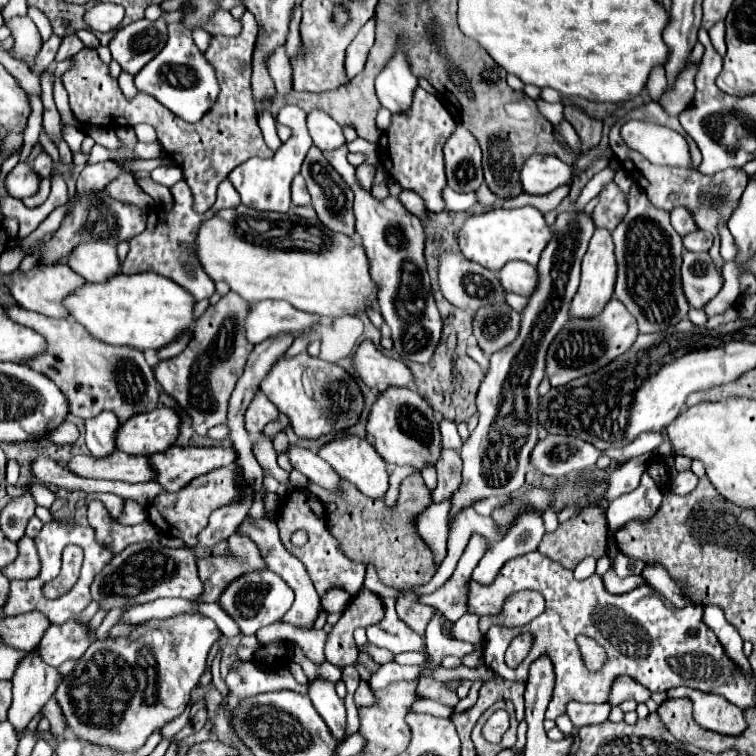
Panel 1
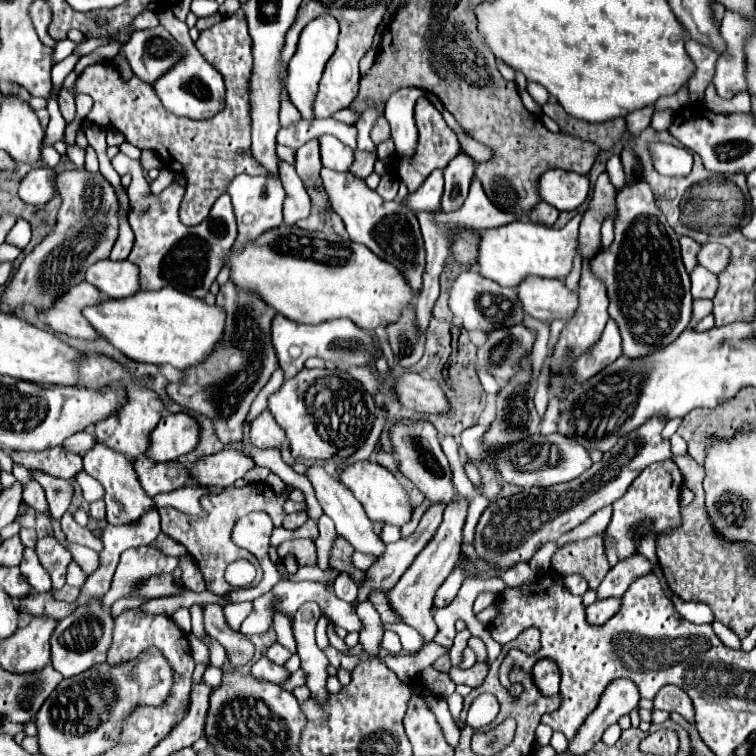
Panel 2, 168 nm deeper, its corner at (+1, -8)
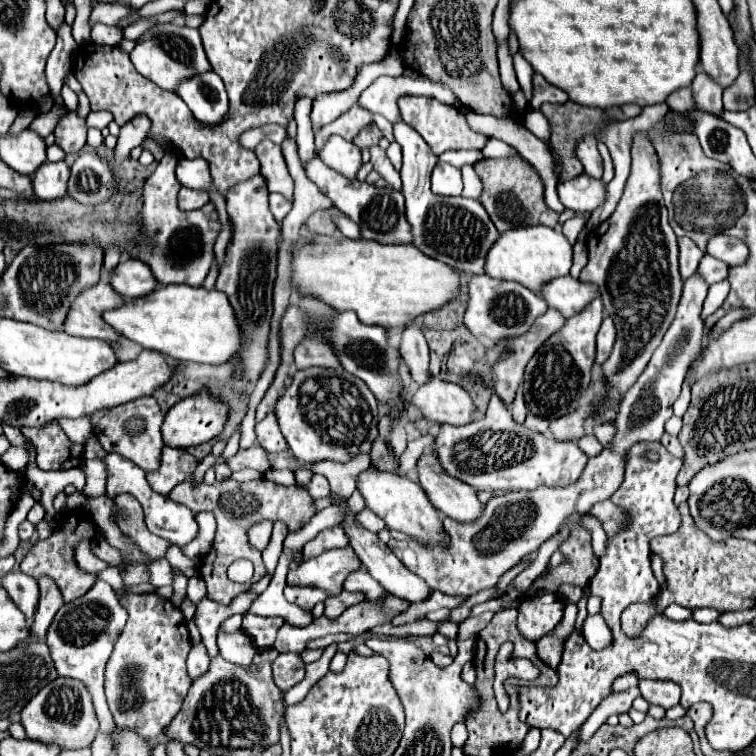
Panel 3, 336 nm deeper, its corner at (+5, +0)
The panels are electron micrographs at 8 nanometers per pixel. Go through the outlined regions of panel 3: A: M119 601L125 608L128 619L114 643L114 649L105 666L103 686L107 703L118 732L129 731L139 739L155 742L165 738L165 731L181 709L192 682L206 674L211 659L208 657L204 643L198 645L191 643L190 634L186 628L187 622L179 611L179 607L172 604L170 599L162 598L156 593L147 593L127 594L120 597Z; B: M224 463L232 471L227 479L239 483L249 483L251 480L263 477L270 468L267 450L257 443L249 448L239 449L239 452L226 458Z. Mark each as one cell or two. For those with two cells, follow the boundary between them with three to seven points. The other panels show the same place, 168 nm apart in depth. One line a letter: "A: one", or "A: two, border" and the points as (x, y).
A: two, border (192, 644), (186, 657), (186, 673), (193, 680)
B: two, border (232, 471), (253, 468), (263, 474)

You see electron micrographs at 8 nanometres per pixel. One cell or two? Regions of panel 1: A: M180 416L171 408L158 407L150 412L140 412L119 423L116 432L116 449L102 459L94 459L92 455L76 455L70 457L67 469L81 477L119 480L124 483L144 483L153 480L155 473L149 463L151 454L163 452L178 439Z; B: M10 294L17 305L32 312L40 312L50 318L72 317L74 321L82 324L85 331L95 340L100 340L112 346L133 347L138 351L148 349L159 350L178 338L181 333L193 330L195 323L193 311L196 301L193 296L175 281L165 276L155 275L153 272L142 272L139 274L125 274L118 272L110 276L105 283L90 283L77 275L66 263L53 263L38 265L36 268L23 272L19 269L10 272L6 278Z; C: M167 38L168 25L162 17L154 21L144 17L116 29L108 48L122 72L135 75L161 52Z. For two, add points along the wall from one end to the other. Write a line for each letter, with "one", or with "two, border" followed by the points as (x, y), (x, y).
A: two, border (116, 449), (132, 454), (148, 457)
B: two, border (86, 281), (61, 302), (69, 316)
C: one

